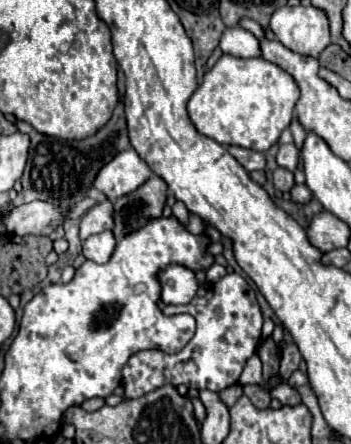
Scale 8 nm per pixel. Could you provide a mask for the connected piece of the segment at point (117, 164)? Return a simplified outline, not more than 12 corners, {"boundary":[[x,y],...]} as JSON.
{"boundary":[[123,150],[95,176],[93,188],[117,200],[151,176],[149,166]]}

